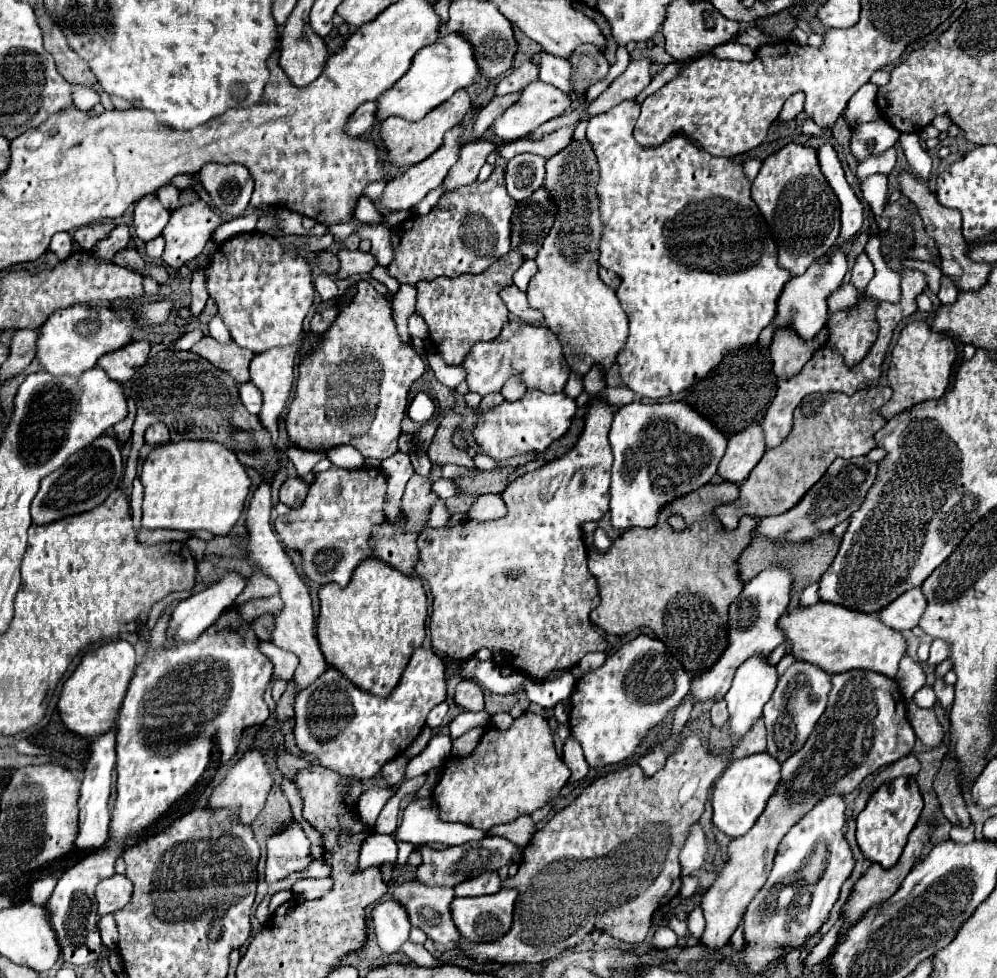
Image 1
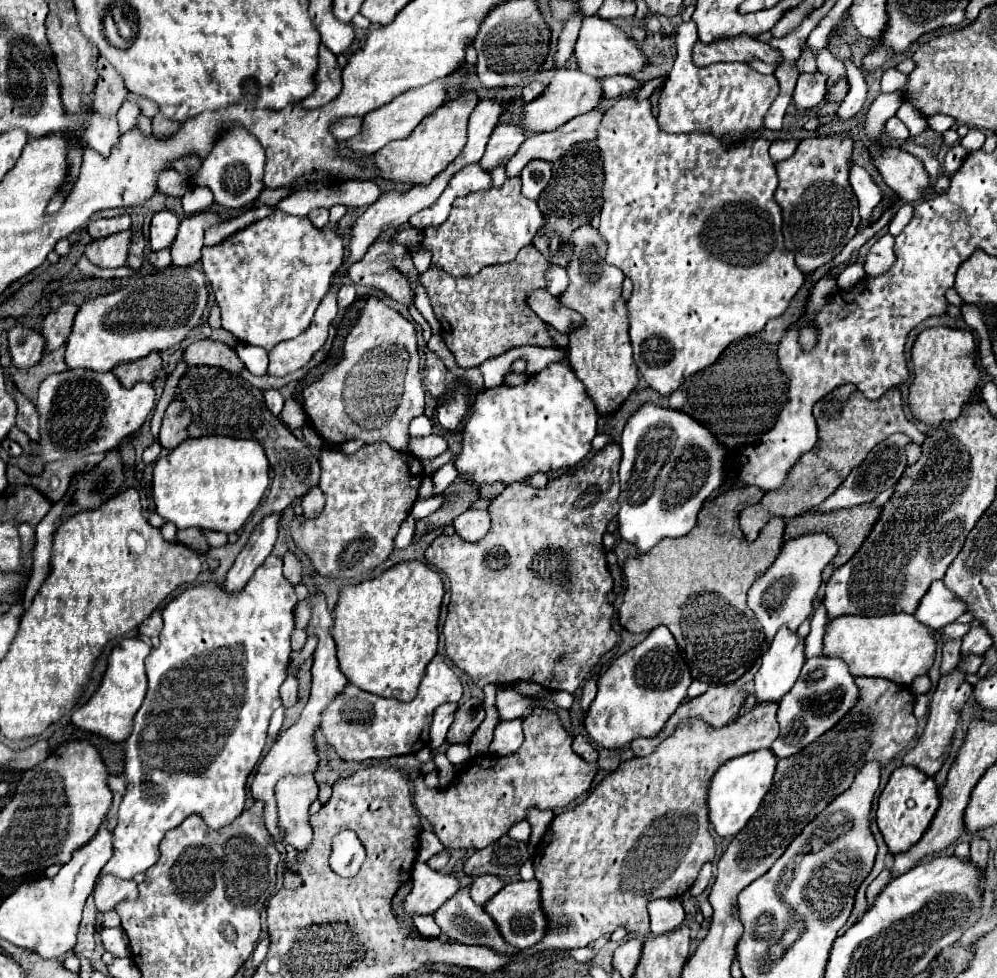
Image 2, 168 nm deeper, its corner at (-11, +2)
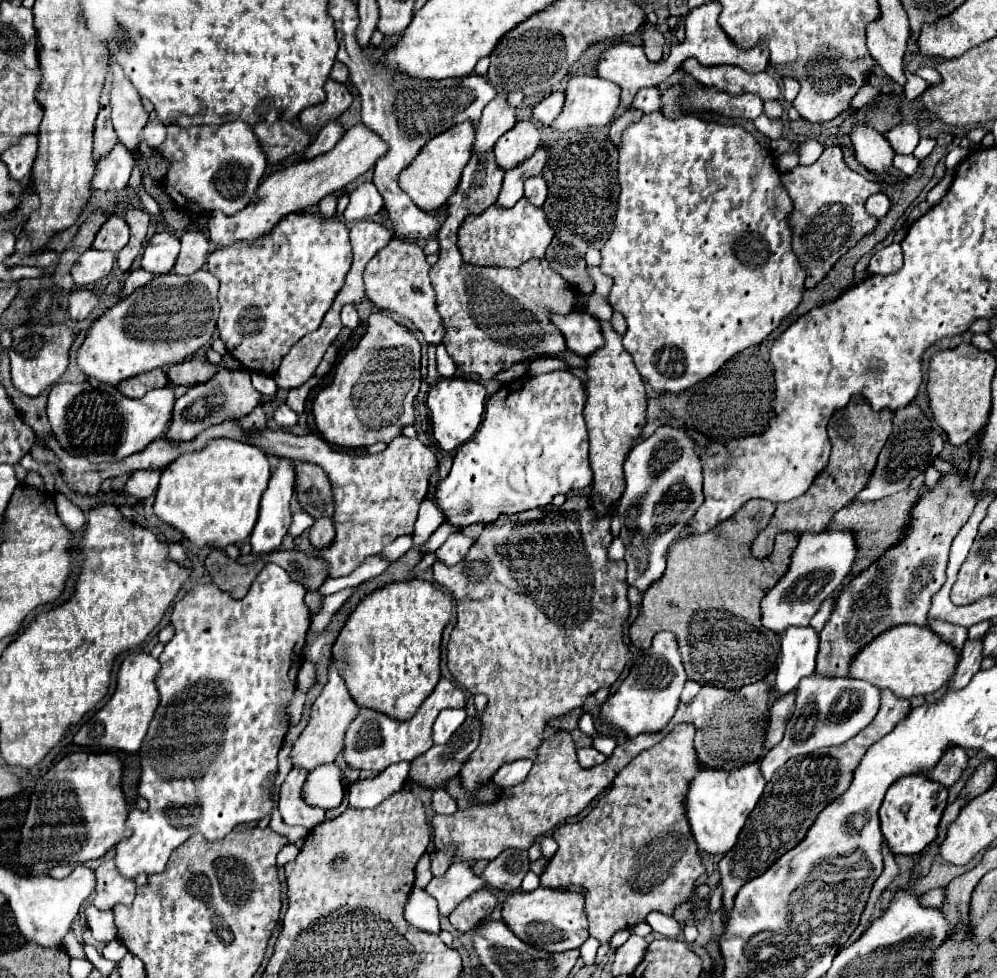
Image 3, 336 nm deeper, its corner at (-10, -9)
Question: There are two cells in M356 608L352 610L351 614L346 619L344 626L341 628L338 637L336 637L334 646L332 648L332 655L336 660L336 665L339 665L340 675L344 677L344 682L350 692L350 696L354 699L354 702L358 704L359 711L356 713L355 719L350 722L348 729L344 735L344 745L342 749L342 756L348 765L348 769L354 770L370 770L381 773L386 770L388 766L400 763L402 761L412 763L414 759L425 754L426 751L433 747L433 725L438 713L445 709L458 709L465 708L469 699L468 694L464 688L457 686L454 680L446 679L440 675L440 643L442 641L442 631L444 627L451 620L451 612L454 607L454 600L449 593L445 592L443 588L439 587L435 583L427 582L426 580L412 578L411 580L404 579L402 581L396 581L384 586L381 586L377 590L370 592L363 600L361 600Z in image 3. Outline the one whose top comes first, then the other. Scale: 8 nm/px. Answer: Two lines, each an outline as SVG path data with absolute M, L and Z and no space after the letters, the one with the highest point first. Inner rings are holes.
M417 577L381 586L361 601L346 619L332 648L340 675L359 707L383 712L396 720L412 719L441 678L442 631L451 620L454 600L437 584Z
M441 677L434 691L418 707L412 719L396 720L383 712L359 707L355 719L350 722L344 735L342 756L348 769L370 770L381 773L388 766L402 761L412 763L433 747L433 725L438 713L445 709L465 708L469 699L464 688L457 686L454 680Z

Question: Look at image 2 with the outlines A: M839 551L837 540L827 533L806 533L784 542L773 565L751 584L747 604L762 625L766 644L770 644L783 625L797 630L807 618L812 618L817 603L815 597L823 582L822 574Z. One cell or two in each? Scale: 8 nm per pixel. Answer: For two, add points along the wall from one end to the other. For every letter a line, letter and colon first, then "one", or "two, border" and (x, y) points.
A: one

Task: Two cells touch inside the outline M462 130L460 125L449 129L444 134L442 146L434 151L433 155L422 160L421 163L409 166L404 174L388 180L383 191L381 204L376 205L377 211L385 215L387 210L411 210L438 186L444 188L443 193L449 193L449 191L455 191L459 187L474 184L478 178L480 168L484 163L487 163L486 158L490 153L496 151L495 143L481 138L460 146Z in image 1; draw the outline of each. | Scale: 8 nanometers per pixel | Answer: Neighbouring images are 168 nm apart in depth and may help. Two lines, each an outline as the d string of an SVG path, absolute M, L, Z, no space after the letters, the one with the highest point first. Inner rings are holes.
M460 125L449 129L449 131L444 134L442 146L434 151L433 155L422 160L421 163L409 166L409 169L407 169L404 174L388 180L383 191L381 204L376 205L377 211L385 215L387 210L411 210L415 205L418 205L426 195L429 195L430 191L441 186L450 167L453 167L453 165L457 163L461 137L463 135L462 130Z
M472 140L460 146L457 163L450 167L441 183L443 193L455 191L459 187L474 184L478 178L480 168L486 162L490 153L495 152L495 143L486 140Z

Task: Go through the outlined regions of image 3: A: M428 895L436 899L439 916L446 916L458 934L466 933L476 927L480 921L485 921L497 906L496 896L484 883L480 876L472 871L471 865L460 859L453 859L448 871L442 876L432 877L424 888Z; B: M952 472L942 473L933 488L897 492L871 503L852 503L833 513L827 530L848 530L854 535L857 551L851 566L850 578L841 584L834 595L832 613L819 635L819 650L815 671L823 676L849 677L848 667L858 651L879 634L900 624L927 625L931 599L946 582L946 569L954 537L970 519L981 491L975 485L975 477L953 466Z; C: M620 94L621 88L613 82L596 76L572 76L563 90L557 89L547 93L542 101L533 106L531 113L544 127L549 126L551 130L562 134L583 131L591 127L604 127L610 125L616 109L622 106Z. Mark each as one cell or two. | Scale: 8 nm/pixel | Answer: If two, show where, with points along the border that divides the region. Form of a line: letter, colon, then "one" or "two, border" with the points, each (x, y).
A: two, border (487, 888), (483, 887), (473, 891), (447, 917)
B: two, border (925, 487), (908, 511), (908, 521), (904, 526), (902, 535), (864, 569), (850, 577)
C: two, border (563, 90), (562, 106), (557, 116), (549, 125)

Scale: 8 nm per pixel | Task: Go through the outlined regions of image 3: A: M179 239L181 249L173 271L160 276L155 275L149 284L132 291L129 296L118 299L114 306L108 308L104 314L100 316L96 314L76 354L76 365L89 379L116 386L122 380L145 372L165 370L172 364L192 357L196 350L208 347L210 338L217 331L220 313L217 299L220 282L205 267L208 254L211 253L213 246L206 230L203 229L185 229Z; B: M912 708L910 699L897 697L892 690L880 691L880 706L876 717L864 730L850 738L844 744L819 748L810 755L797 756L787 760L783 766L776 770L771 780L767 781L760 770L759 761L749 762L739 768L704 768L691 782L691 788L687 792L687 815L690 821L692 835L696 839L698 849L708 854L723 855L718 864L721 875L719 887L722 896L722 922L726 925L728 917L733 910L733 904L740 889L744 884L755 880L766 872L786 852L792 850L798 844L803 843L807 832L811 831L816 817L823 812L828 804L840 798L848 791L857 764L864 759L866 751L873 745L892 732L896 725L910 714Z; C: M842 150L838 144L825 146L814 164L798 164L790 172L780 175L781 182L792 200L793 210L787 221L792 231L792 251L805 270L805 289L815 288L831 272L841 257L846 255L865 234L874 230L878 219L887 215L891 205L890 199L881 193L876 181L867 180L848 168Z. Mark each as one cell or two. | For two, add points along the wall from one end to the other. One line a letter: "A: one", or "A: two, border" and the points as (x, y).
A: two, border (204, 267), (188, 274), (172, 272)
B: two, border (767, 781), (758, 802), (747, 816), (746, 822), (737, 836), (737, 840), (723, 855)
C: two, border (880, 193), (872, 193), (864, 201), (865, 210), (877, 219)

